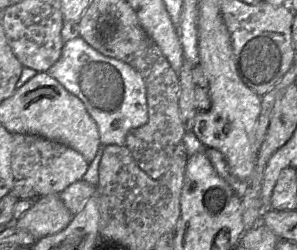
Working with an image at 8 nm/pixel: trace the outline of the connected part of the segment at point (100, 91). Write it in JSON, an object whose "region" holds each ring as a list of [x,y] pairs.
{"region":[[[80,36],[64,44],[61,57],[47,73],[84,103],[97,124],[100,142],[104,146],[124,146],[129,131],[145,125],[148,121],[146,86],[140,73],[123,61],[104,56]]]}

